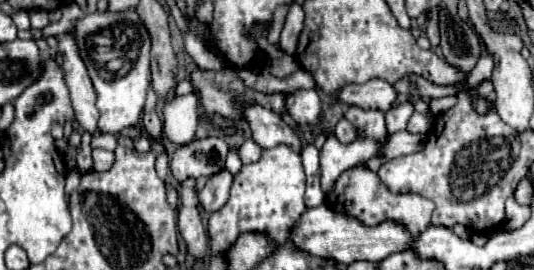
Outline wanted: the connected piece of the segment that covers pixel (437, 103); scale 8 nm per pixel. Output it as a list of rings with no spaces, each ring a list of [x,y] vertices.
[[[449,95],[449,97],[443,97],[431,101],[430,109],[435,116],[439,116],[439,114],[449,111],[455,103],[457,103],[457,97],[455,97],[455,95]]]

